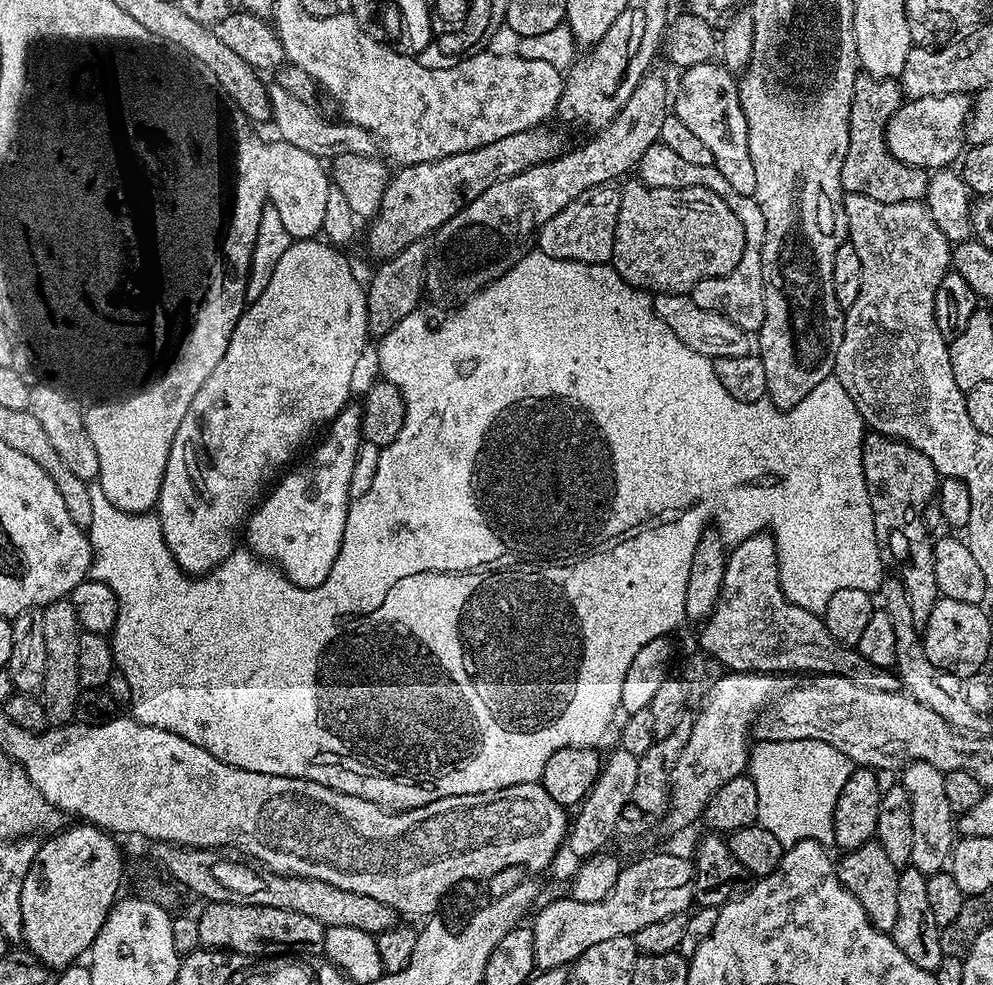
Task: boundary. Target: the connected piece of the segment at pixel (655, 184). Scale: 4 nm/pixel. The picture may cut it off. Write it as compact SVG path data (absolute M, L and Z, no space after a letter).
M659 142L650 146L646 154L642 154L638 165L638 179L651 188L705 188L718 194L718 198L722 198L722 202L726 202L726 206L730 206L730 210L738 214L738 222L742 222L742 230L746 234L742 262L738 262L738 266L734 266L730 274L718 278L706 278L698 282L692 288L690 295L692 301L702 310L722 314L722 318L730 318L730 322L734 322L734 326L738 326L744 332L759 333L766 314L764 279L762 278L762 246L766 238L766 217L762 215L762 206L758 206L755 196L738 194L738 190L734 190L734 186L730 186L730 182L722 178L715 164L693 166L679 154L674 154L670 146Z

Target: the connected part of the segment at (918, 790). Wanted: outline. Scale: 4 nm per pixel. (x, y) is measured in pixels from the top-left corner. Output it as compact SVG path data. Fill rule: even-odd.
M914 760L903 769L902 787L910 798L910 818L914 822L914 843L910 849L911 867L930 877L935 872L945 871L952 855L954 843L954 813L946 799L945 773L939 772L921 760Z

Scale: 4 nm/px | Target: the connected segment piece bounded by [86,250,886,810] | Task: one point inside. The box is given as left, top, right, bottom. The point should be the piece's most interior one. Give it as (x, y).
(531, 528)

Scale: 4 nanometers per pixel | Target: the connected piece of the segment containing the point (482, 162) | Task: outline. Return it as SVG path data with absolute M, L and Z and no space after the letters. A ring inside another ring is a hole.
M548 127L518 130L518 134L506 134L506 138L498 138L498 142L490 142L478 150L466 150L462 154L450 154L450 158L410 164L393 171L381 196L380 211L367 225L368 248L377 256L377 261L388 260L415 240L431 237L437 228L454 218L458 210L474 202L482 190L490 190L494 182L522 174L522 170L530 170L530 166L555 160L566 145L563 134Z

